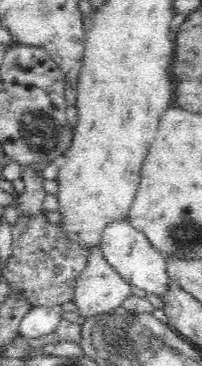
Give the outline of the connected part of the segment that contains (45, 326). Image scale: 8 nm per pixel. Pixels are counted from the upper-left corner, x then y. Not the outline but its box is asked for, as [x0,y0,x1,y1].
[18,306,62,338]

